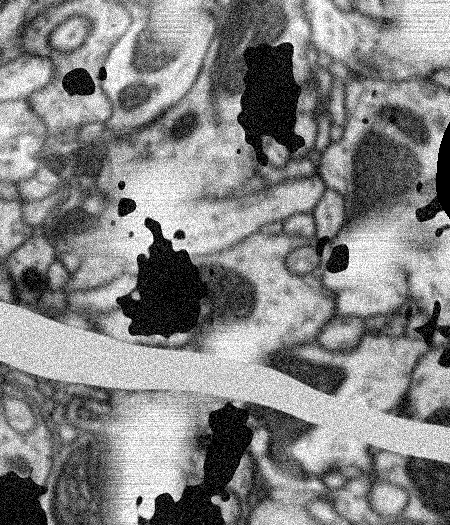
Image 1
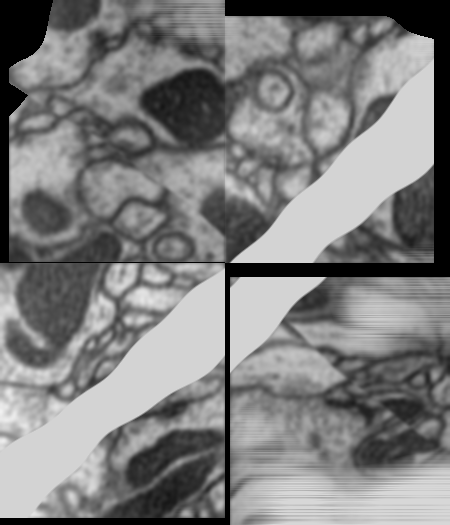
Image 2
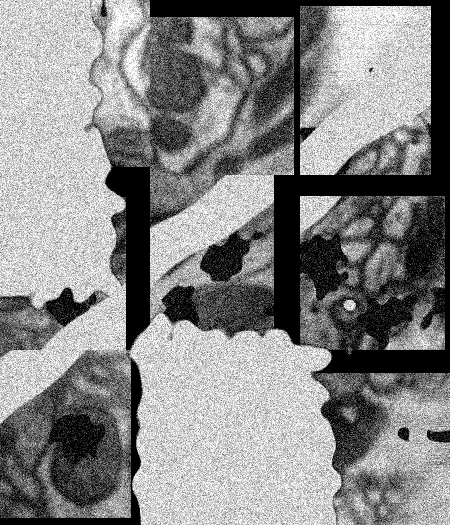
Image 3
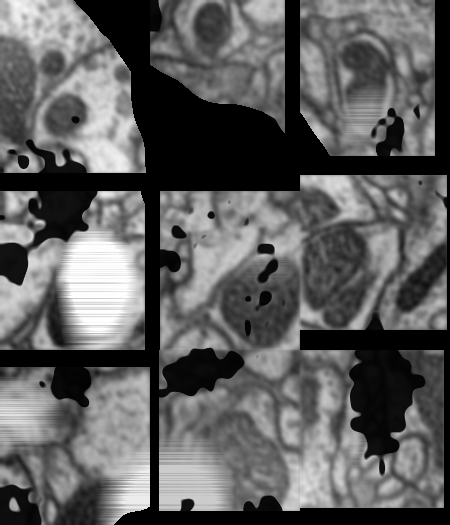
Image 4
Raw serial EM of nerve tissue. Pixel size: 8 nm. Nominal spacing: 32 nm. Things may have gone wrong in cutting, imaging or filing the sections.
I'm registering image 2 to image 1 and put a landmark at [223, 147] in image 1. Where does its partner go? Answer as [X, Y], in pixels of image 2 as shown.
[239, 422]

